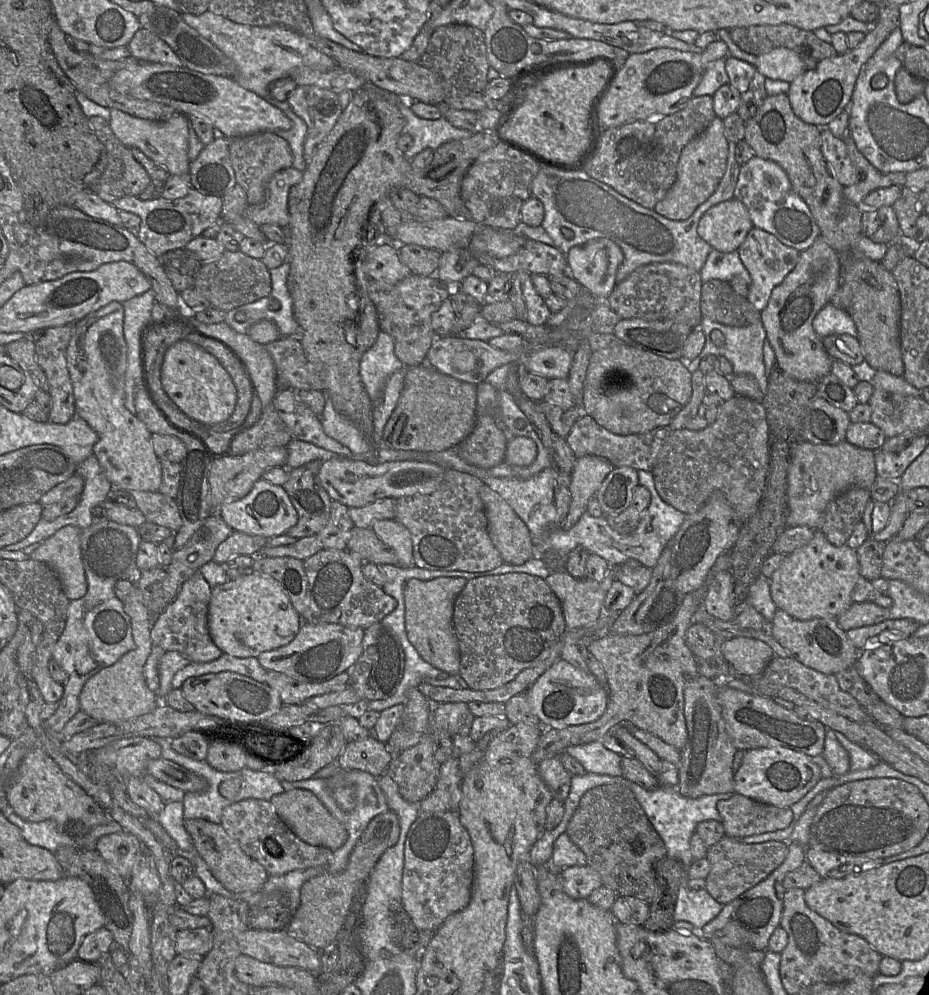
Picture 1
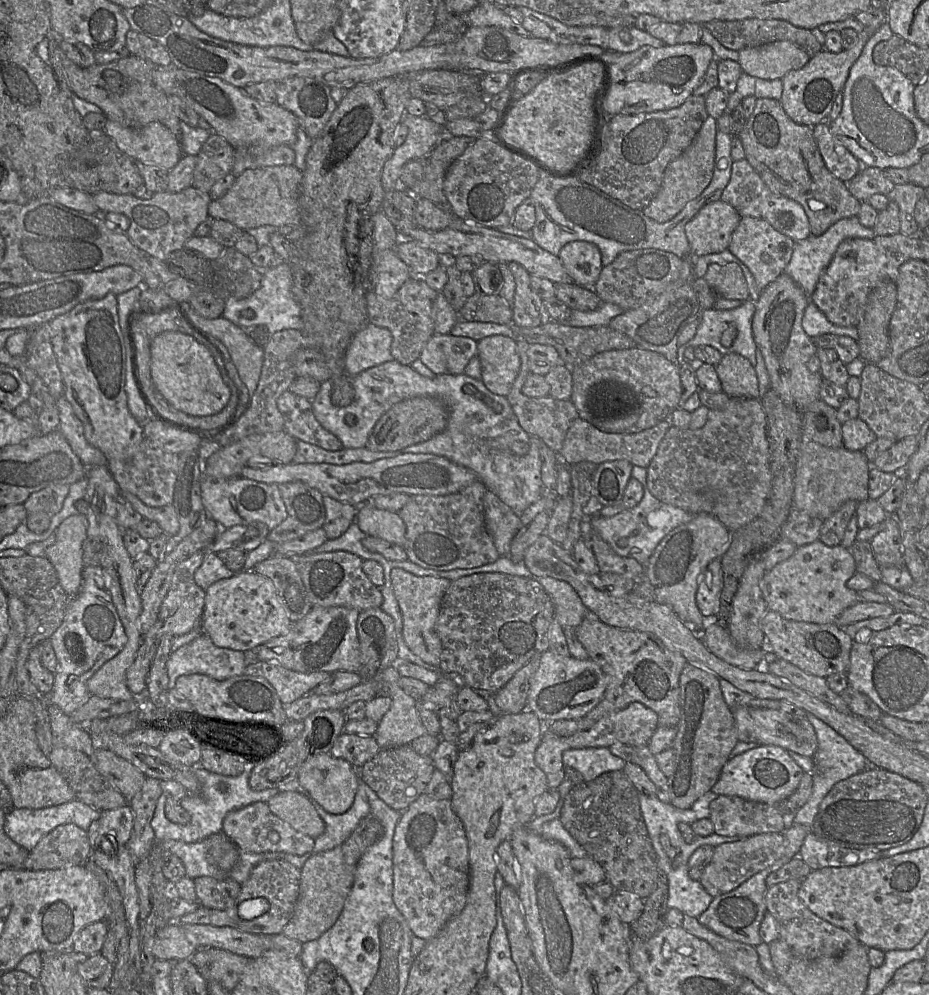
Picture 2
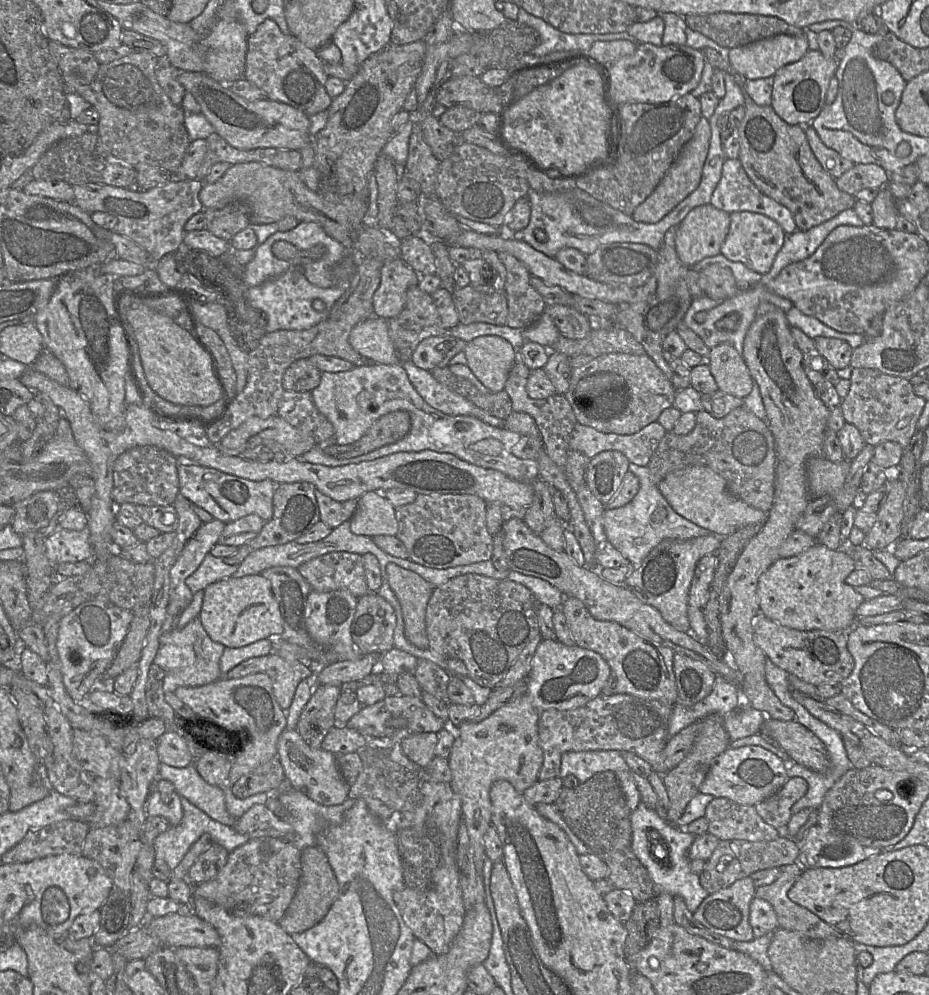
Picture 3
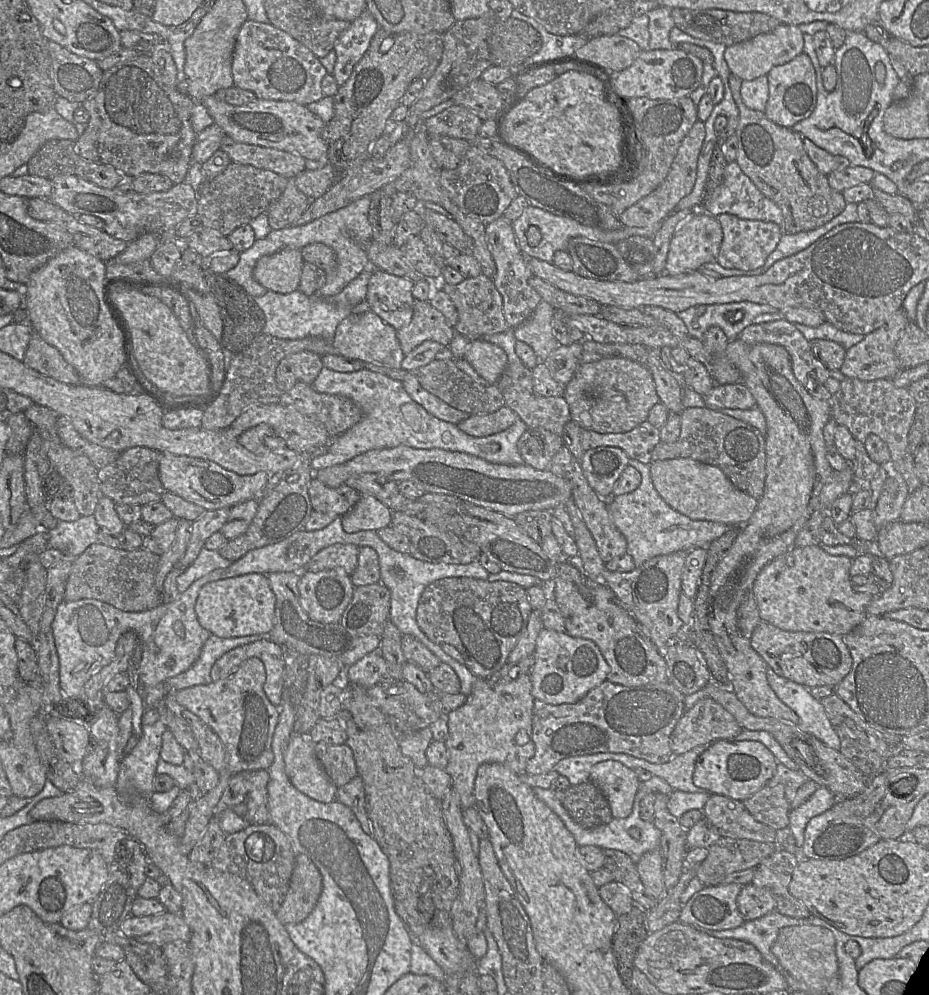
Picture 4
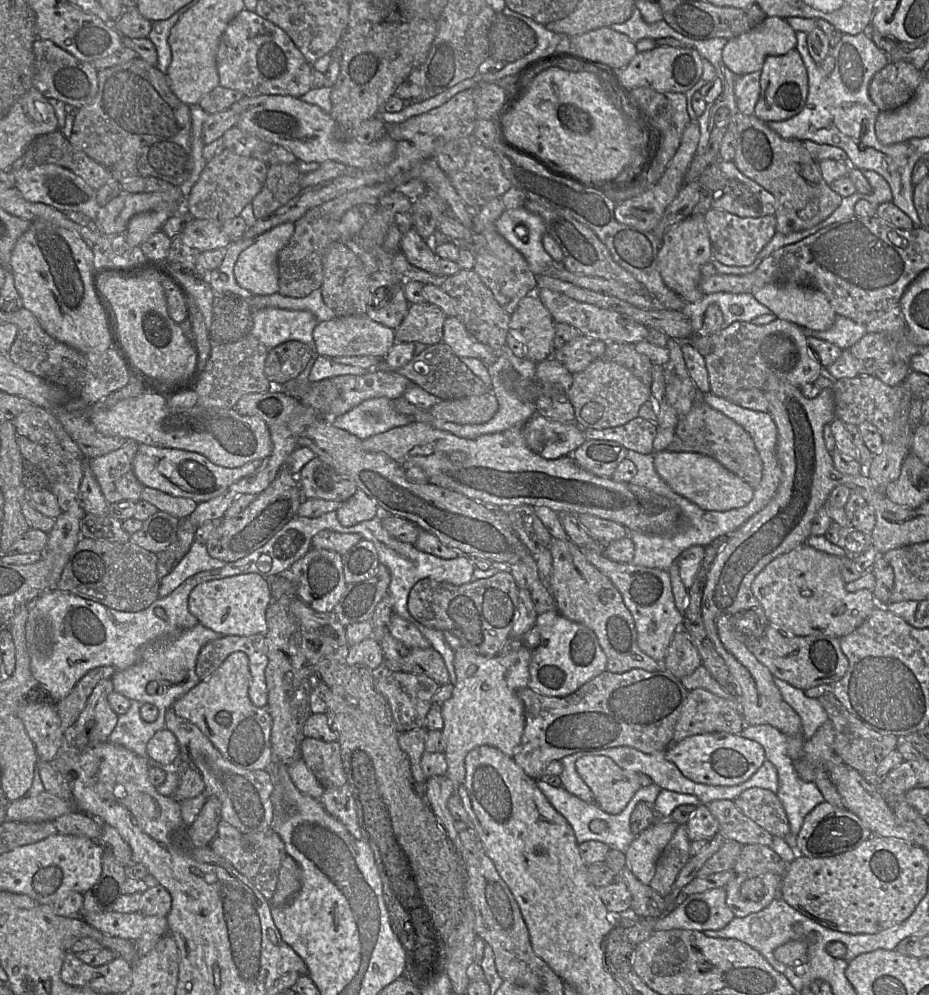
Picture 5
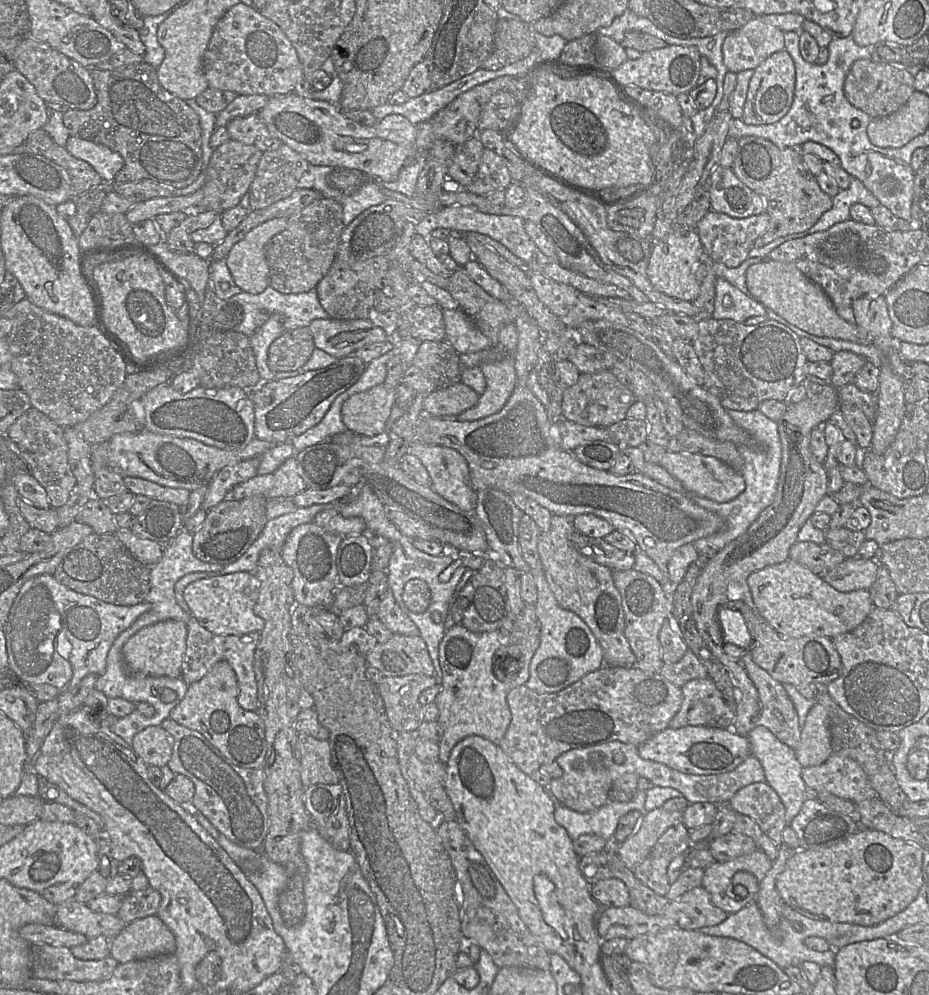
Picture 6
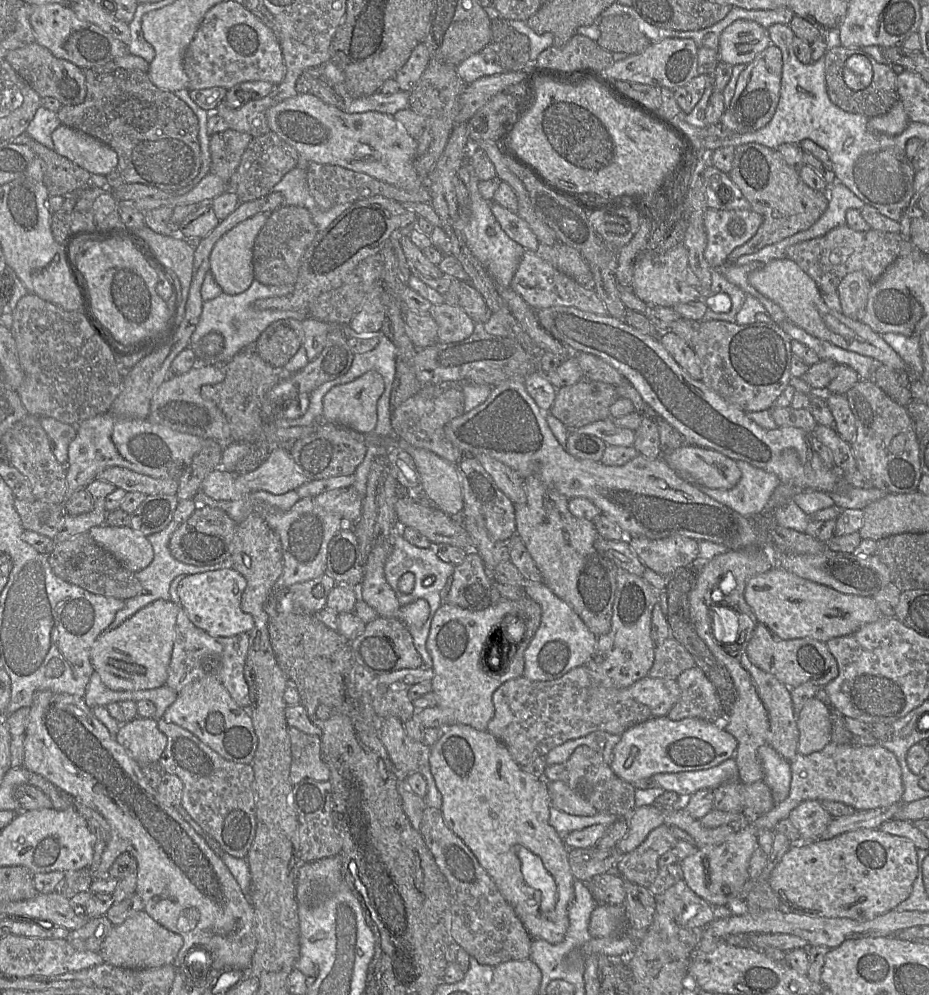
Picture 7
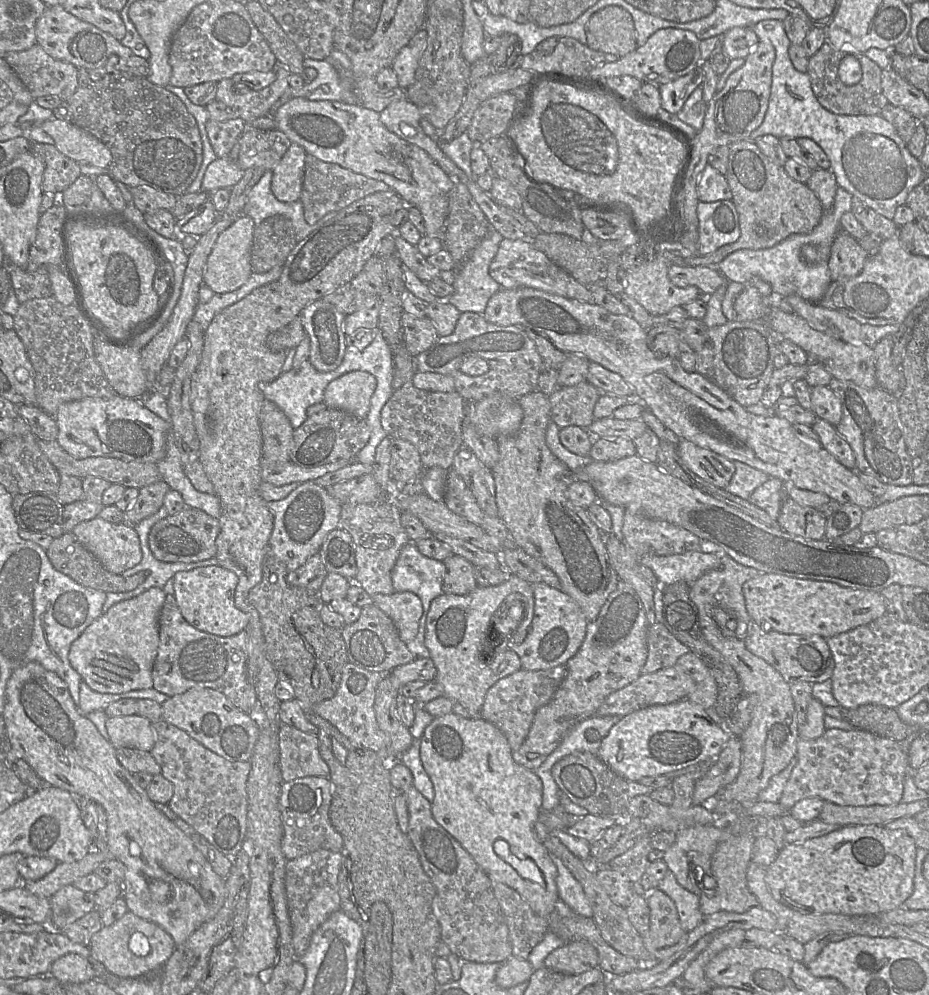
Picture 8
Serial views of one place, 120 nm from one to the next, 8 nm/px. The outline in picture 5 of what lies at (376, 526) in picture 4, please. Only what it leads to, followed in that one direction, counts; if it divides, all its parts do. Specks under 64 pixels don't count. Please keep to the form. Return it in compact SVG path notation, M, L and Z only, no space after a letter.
M357 489L352 497L340 503L336 514L340 524L349 527L373 519L378 508L381 509L362 490Z

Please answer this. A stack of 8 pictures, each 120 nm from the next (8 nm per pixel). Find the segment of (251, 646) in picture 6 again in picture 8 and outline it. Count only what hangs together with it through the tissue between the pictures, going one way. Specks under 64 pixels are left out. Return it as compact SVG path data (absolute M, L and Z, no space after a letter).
M166 595L159 617L159 647L152 668L153 689L175 696L192 688L212 688L223 693L230 702L246 713L257 703L257 695L249 682L247 662L250 637L244 630L229 637L200 631L182 616L173 595Z

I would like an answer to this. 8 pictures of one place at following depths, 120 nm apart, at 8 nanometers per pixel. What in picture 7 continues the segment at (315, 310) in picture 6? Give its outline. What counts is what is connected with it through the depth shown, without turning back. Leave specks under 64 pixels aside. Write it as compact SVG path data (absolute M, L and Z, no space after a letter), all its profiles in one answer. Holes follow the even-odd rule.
M254 279L251 286L241 294L229 295L221 293L216 298L204 302L202 313L198 324L193 331L189 348L191 348L197 358L197 364L225 364L236 354L247 348L252 348L258 340L261 333L271 324L284 319L296 319L303 322L311 317L309 309L291 311L291 310L257 310L254 308L255 301L270 297L281 297L292 293L293 285L267 286ZM210 333L221 334L224 344L221 352L212 359L203 359L200 353L200 341L204 336Z

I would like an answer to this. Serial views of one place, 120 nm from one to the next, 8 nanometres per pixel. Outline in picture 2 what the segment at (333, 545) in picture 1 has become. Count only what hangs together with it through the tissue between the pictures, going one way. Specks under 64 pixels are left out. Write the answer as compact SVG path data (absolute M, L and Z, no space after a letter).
M323 496L326 511L323 529L327 539L336 539L343 535L356 519L358 507Z

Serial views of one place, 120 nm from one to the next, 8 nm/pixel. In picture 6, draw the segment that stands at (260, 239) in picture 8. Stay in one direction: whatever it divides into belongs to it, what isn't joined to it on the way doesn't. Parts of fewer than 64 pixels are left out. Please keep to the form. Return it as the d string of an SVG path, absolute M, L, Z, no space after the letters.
M330 198L316 200L289 217L287 228L271 238L265 246L270 286L283 294L315 289L335 260L344 227L343 207Z

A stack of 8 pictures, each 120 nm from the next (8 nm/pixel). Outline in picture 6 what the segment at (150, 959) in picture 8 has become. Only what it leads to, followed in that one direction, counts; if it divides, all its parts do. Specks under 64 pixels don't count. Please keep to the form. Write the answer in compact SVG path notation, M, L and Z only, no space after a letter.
M152 915L127 924L114 938L110 956L124 964L175 951L173 933L158 916Z

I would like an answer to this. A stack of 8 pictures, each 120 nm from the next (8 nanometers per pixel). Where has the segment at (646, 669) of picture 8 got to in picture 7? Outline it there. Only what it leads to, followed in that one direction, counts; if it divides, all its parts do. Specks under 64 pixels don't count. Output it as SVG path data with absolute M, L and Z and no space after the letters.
M670 636L655 646L654 662L648 676L677 679L682 672L696 666L691 653Z

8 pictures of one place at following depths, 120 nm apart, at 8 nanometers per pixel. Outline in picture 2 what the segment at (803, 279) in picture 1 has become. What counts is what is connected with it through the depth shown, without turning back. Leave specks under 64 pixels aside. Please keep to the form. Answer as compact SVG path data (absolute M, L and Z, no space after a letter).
M783 272L762 290L752 320L753 337L764 358L769 375L770 388L786 404L795 407L800 412L820 399L819 390L823 380L820 374L820 362L816 356L817 345L815 345L814 340L805 333L802 327L802 318L809 302L810 299L803 289L790 276Z

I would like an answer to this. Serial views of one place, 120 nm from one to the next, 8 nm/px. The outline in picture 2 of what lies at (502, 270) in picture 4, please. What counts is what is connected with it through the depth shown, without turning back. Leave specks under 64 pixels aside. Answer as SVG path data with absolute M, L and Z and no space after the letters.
M510 262L507 266L516 284L511 304L513 311L511 325L528 328L549 322L545 301L531 287L531 274L516 262Z

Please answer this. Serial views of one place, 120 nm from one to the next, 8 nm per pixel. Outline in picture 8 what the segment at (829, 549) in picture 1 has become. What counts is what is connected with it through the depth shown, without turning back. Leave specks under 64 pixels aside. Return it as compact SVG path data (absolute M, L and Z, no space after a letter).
M760 573L743 584L745 606L752 620L783 634L814 634L825 639L866 625L886 613L879 592L852 589L829 581Z

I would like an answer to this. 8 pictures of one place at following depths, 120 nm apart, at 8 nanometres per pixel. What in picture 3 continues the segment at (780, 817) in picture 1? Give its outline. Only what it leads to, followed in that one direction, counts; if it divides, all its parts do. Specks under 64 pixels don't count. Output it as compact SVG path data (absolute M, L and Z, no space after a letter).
M714 798L708 803L704 817L708 822L707 832L721 840L771 841L779 837L778 829L766 823L757 813L755 805L740 804L728 798Z

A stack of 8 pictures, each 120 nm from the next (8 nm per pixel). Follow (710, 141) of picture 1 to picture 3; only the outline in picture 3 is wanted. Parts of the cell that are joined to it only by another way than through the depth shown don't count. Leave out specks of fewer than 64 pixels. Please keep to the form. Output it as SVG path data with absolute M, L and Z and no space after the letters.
M701 117L695 128L694 136L682 148L679 156L652 194L635 209L631 215L633 220L646 224L655 224L698 188L702 179L703 166L709 151L710 138L711 126L709 120Z

